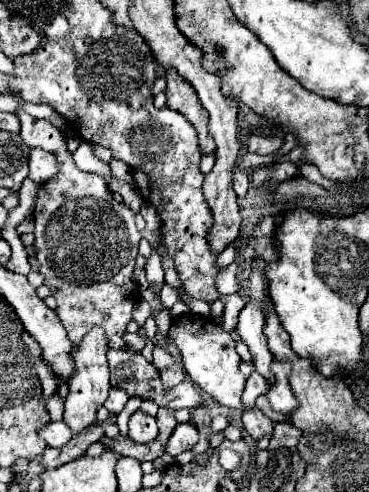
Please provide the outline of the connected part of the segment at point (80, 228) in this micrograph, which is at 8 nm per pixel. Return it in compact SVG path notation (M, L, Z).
M18 109L22 131L20 137L26 145L40 147L44 151L52 151L58 157L60 171L54 175L50 181L46 181L36 199L36 209L34 209L34 255L40 263L40 273L44 275L44 285L50 289L52 297L56 299L58 307L56 313L62 321L62 325L68 331L68 339L72 345L80 345L82 337L92 329L92 327L102 327L106 333L106 341L110 349L130 349L124 341L126 335L126 325L132 321L132 311L136 303L140 301L138 289L132 281L132 271L134 271L134 259L138 255L138 243L140 243L140 231L134 225L134 213L124 205L114 201L106 181L100 175L84 173L76 167L72 161L72 153L68 151L66 137L46 119L36 119Z

